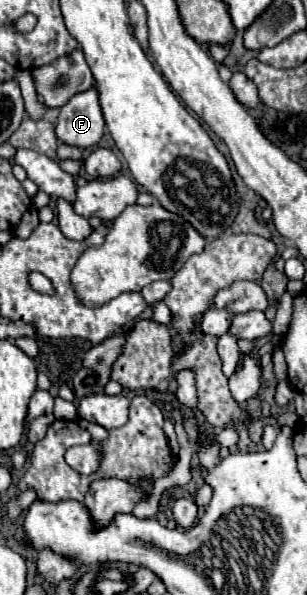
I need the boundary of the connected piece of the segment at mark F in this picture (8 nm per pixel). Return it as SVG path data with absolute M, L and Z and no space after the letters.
M95 88L75 94L65 106L59 108L55 136L63 144L89 148L101 140L103 130L105 120Z

